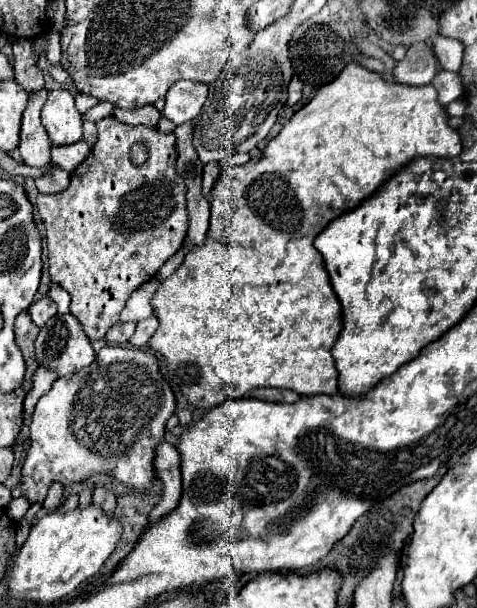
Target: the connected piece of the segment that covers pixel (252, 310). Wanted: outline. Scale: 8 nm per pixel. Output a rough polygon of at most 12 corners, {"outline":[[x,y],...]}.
{"outline":[[349,63],[211,191],[149,347],[195,407],[339,391],[313,239],[461,135]]}

